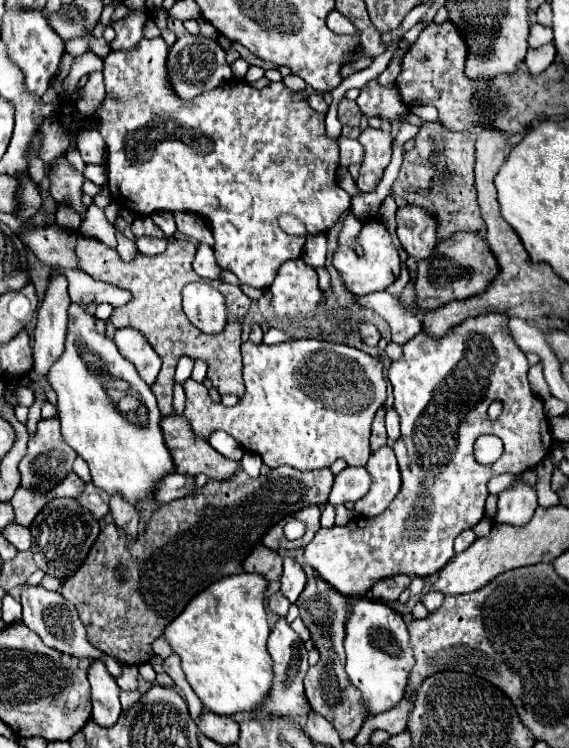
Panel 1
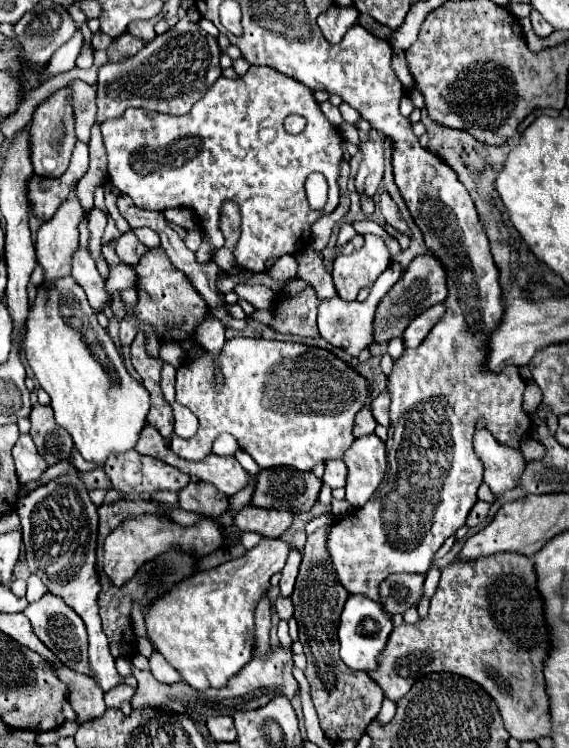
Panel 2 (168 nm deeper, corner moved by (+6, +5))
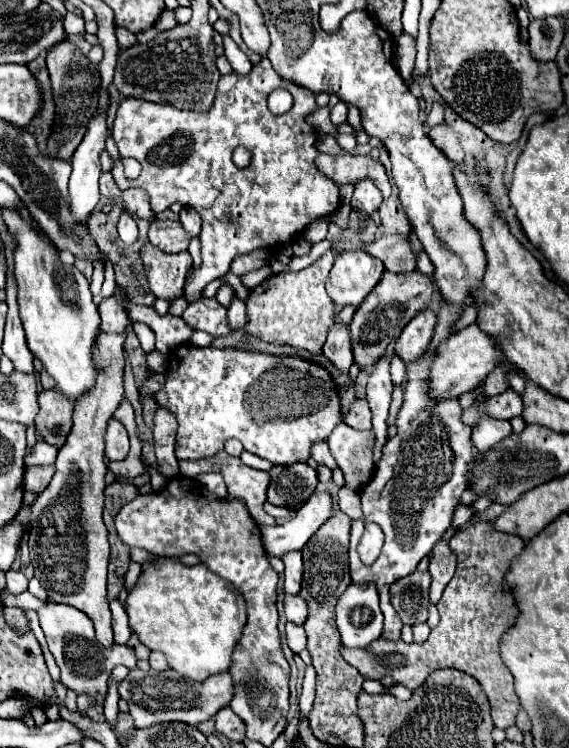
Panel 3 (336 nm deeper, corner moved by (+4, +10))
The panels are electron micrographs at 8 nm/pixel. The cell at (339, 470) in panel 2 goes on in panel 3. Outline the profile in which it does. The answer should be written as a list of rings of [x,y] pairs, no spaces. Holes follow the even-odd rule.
[[[324,442],[324,444],[316,444],[316,448],[312,448],[312,458],[314,458],[318,464],[324,464],[324,466],[328,466],[330,470],[334,470],[334,468],[338,466],[326,442]]]

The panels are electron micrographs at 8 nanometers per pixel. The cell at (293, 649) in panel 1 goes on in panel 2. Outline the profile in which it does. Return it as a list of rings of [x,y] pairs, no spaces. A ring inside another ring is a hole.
[[[270,649],[268,659],[258,659],[254,657],[248,665],[244,665],[242,671],[238,671],[234,677],[230,677],[230,683],[224,685],[222,689],[206,689],[206,691],[196,691],[188,683],[178,681],[174,685],[162,685],[160,681],[154,679],[150,671],[138,671],[134,669],[134,677],[138,681],[136,693],[132,697],[132,709],[144,709],[150,705],[152,709],[166,709],[170,713],[180,713],[190,717],[194,723],[208,721],[210,717],[216,715],[234,715],[236,711],[248,711],[248,709],[258,709],[274,699],[278,693],[292,697],[298,691],[298,683],[292,675],[292,651],[288,649]]]

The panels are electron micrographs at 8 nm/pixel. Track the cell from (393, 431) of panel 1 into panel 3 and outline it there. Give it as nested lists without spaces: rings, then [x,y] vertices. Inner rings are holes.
[[[380,358],[376,364],[376,370],[372,372],[368,380],[368,392],[366,400],[372,410],[372,430],[376,435],[374,446],[374,462],[378,463],[382,456],[382,448],[386,444],[386,420],[390,410],[390,398],[392,398],[392,380],[390,380],[390,368],[388,358]]]

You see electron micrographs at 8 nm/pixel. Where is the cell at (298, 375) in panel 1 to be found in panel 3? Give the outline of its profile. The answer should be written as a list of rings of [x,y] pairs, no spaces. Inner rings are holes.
[[[186,344],[172,350],[168,356],[166,386],[156,392],[154,398],[178,418],[176,458],[180,460],[214,456],[224,448],[228,438],[238,438],[244,444],[244,450],[266,458],[272,464],[306,462],[310,458],[310,448],[316,442],[328,440],[332,430],[344,422],[340,394],[332,374],[324,366],[298,356],[276,356],[240,348],[196,348]]]

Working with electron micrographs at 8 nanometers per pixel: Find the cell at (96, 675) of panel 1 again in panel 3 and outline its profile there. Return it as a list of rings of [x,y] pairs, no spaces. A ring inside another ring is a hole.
[[[108,298],[104,304],[98,306],[98,314],[102,318],[100,324],[100,340],[96,342],[96,364],[102,370],[96,382],[96,388],[88,392],[88,396],[80,396],[74,404],[74,426],[68,434],[66,444],[58,452],[56,460],[56,474],[48,488],[38,494],[38,498],[28,506],[30,512],[30,534],[28,534],[28,546],[30,546],[30,560],[34,566],[34,576],[40,580],[42,588],[48,592],[48,598],[58,604],[68,604],[84,614],[94,622],[96,628],[96,640],[110,648],[114,644],[112,640],[112,616],[106,600],[106,566],[108,566],[108,532],[102,522],[102,508],[104,508],[104,476],[106,476],[106,464],[104,464],[104,432],[106,424],[112,418],[114,410],[120,406],[124,398],[124,386],[122,386],[122,370],[124,370],[124,356],[122,346],[126,340],[126,328],[130,324],[124,308],[116,304],[116,300]]]

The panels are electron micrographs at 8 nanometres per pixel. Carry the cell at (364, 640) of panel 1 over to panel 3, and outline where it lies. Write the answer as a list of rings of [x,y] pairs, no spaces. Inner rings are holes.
[[[350,584],[336,604],[336,624],[346,648],[366,648],[382,636],[382,610],[374,584]]]

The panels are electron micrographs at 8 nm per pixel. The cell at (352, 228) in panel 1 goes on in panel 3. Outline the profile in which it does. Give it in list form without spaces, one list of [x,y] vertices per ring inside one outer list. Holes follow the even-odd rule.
[[[400,234],[384,236],[384,238],[376,240],[376,242],[364,244],[362,248],[368,254],[380,258],[390,272],[406,272],[406,270],[414,270],[416,268],[410,240],[406,240]]]

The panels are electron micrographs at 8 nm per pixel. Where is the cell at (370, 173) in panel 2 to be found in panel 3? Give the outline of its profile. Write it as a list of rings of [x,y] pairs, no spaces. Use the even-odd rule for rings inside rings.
[[[364,178],[356,184],[356,190],[354,190],[354,196],[352,196],[350,204],[354,206],[354,210],[358,210],[366,218],[380,206],[380,202],[382,202],[382,194],[376,188],[374,180]]]

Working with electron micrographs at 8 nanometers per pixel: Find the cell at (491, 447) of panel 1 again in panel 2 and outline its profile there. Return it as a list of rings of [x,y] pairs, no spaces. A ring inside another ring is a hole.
[[[488,429],[474,433],[474,451],[484,461],[484,481],[494,495],[518,485],[518,475],[524,471],[522,451],[502,445]]]

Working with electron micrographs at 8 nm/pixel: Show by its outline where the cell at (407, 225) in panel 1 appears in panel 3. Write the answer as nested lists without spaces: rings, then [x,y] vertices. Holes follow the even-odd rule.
[[[320,154],[316,158],[316,164],[320,170],[324,170],[336,184],[346,184],[354,182],[354,178],[364,178],[372,176],[376,186],[380,188],[382,196],[390,196],[390,182],[384,172],[384,166],[378,160],[370,160],[368,156],[330,156],[330,154]]]

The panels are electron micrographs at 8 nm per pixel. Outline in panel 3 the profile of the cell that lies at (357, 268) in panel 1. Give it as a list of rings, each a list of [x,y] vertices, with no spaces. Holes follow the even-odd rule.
[[[344,250],[334,260],[326,280],[326,292],[336,306],[358,306],[380,282],[384,270],[382,260],[362,250]]]

